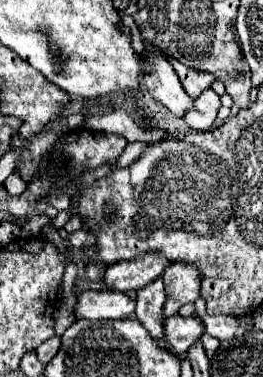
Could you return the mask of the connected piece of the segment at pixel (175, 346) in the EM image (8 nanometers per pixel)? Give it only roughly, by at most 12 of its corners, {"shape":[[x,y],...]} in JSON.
{"shape":[[198,317],[164,321],[162,347],[178,357],[204,333]]}

